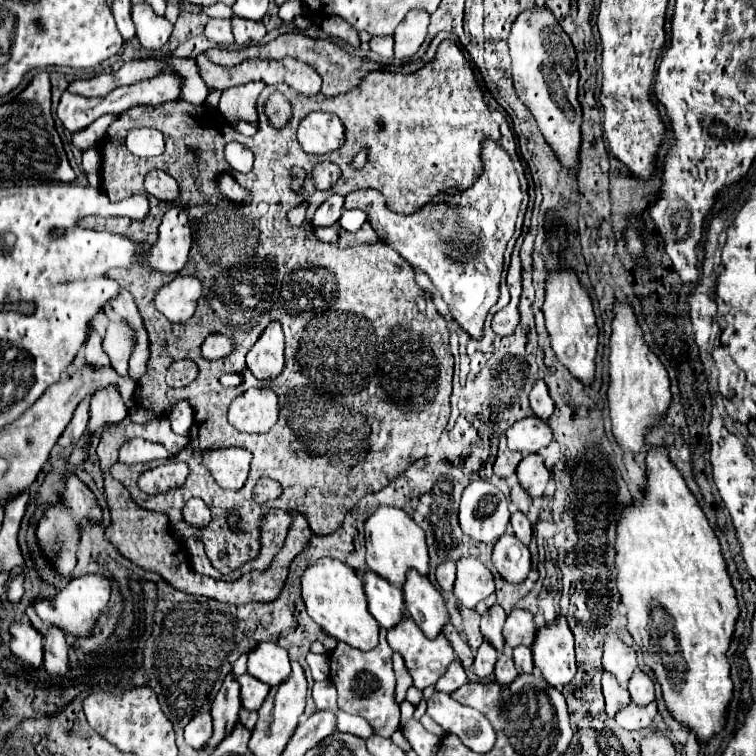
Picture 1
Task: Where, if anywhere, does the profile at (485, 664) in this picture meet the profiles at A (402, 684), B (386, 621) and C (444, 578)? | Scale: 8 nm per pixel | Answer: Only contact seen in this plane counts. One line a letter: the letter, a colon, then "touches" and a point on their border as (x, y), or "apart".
A: apart
B: apart
C: apart

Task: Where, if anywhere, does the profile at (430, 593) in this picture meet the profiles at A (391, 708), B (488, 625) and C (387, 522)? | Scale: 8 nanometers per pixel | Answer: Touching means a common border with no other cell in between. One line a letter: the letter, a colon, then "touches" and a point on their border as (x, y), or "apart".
A: apart
B: apart
C: touches (417, 572)

